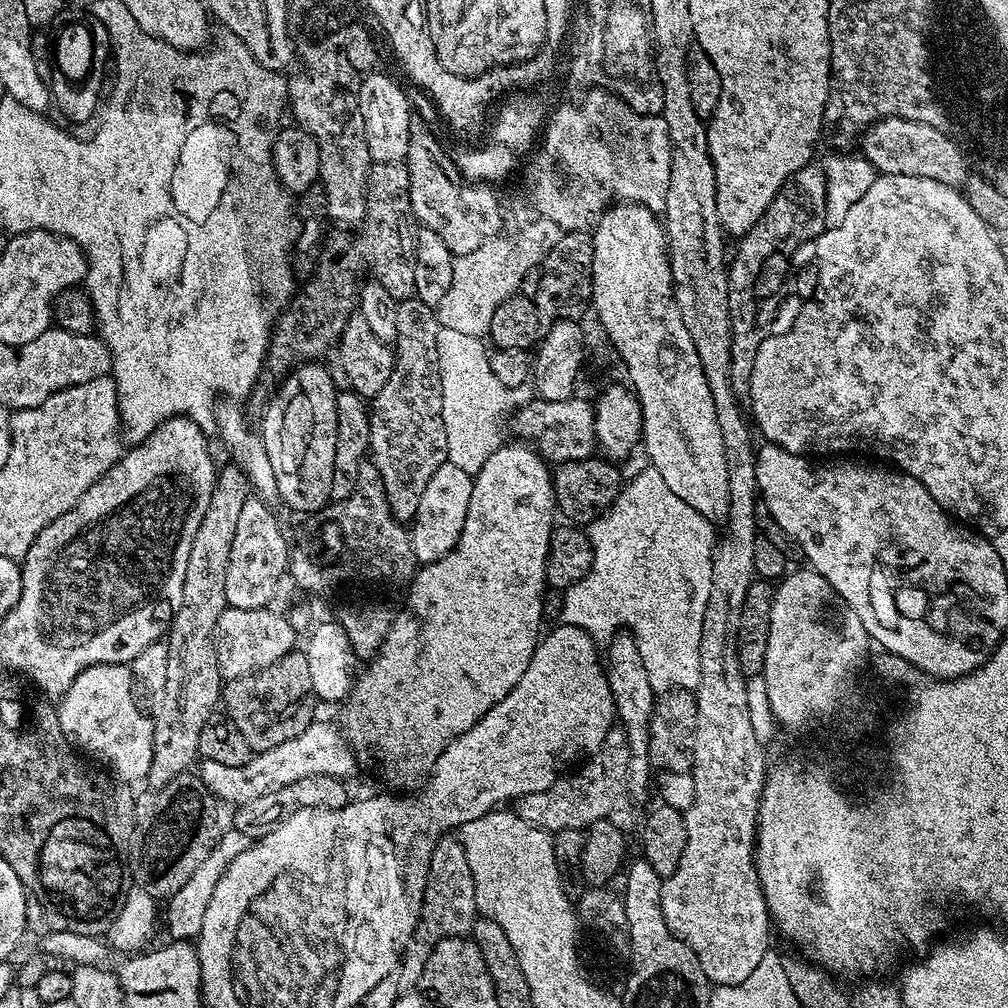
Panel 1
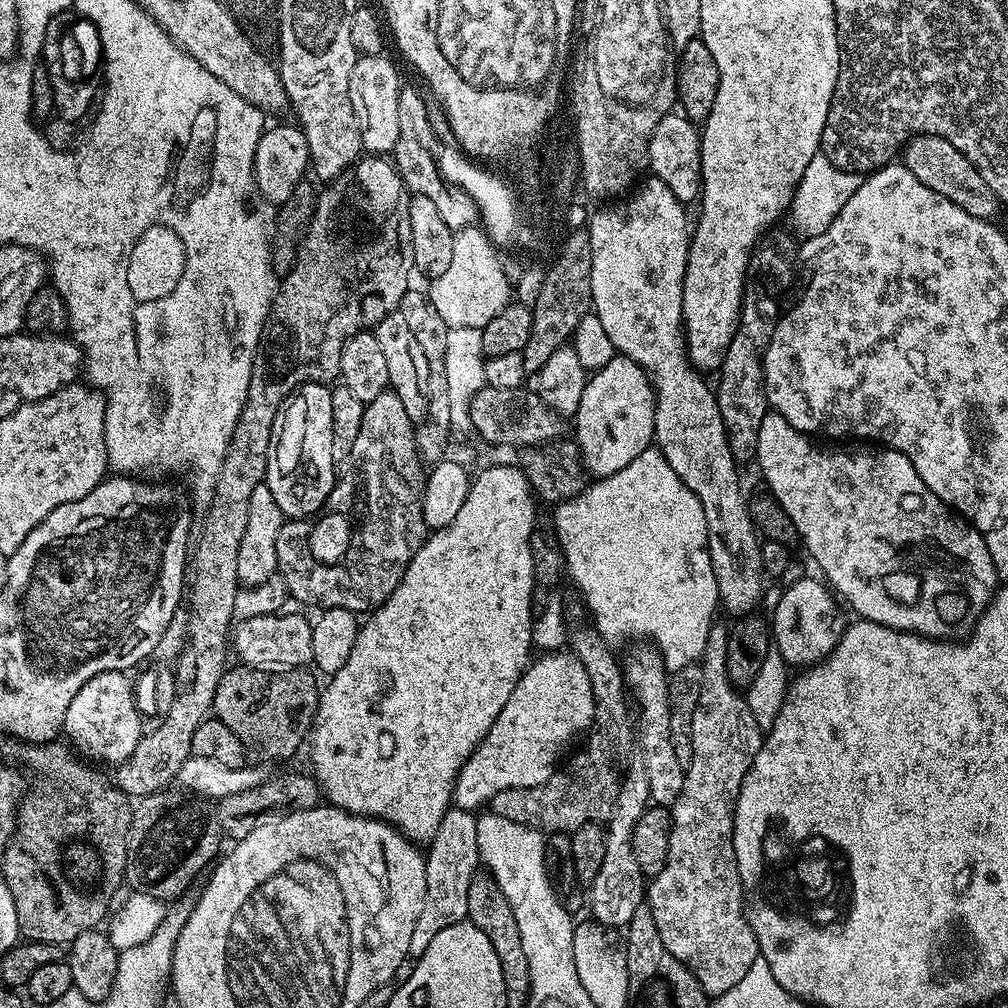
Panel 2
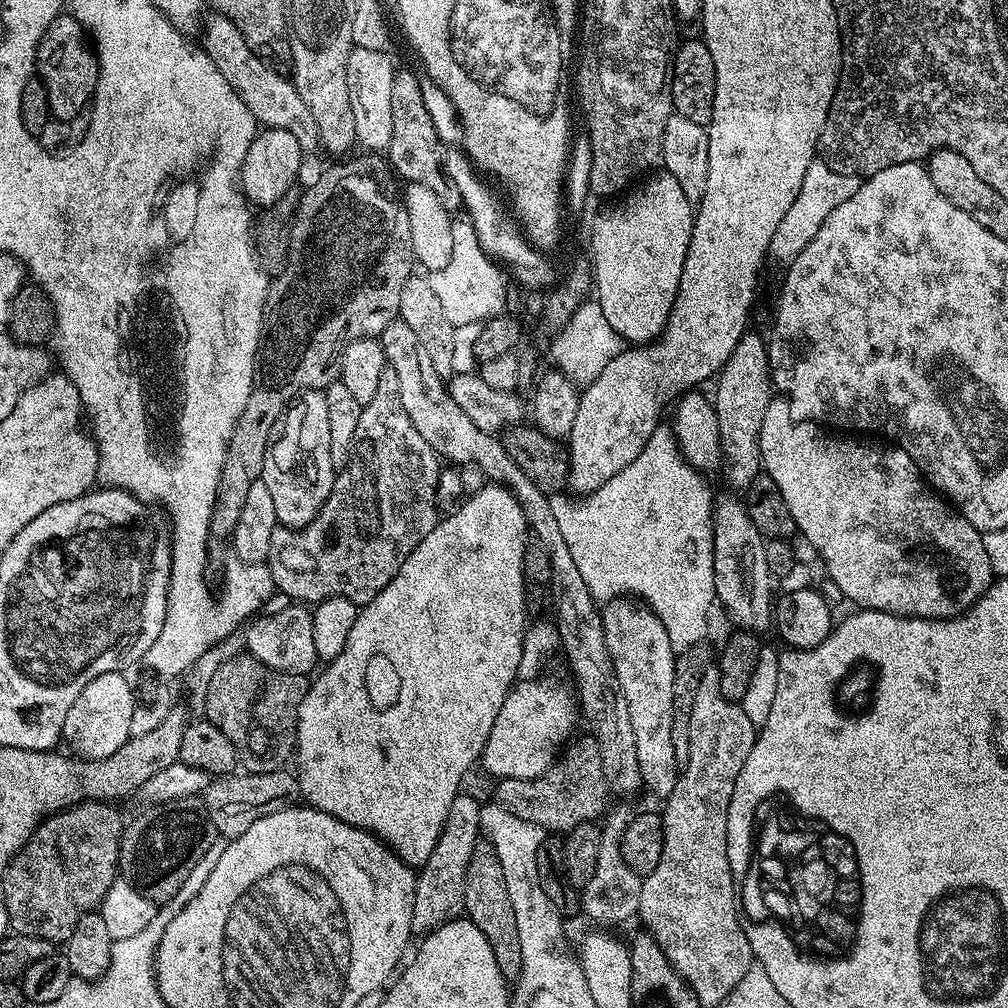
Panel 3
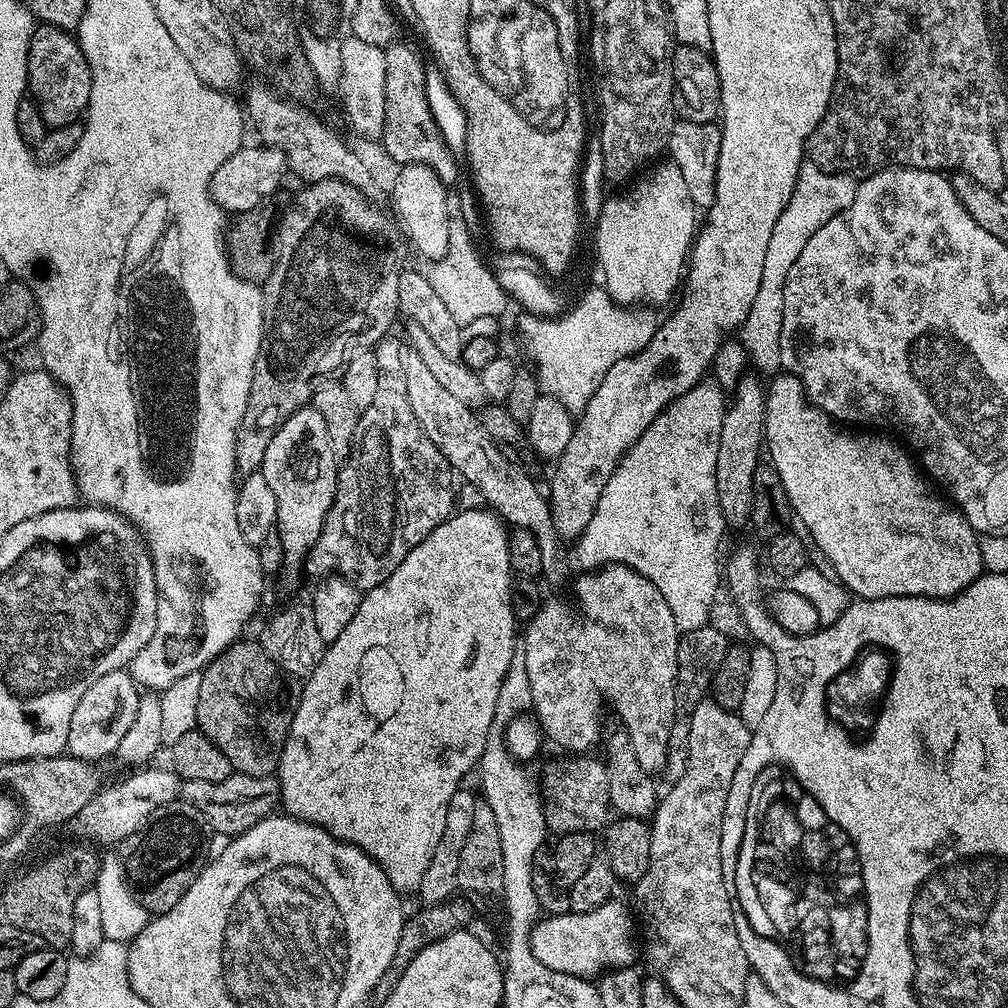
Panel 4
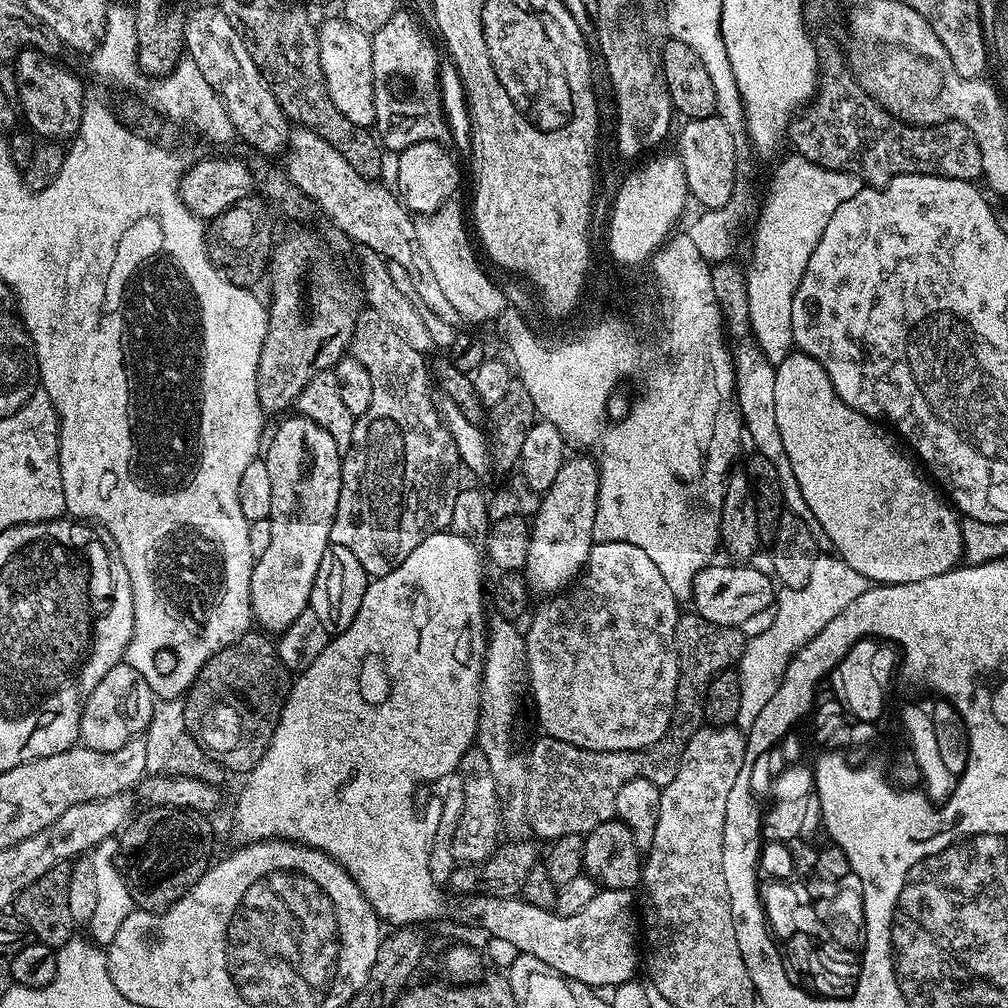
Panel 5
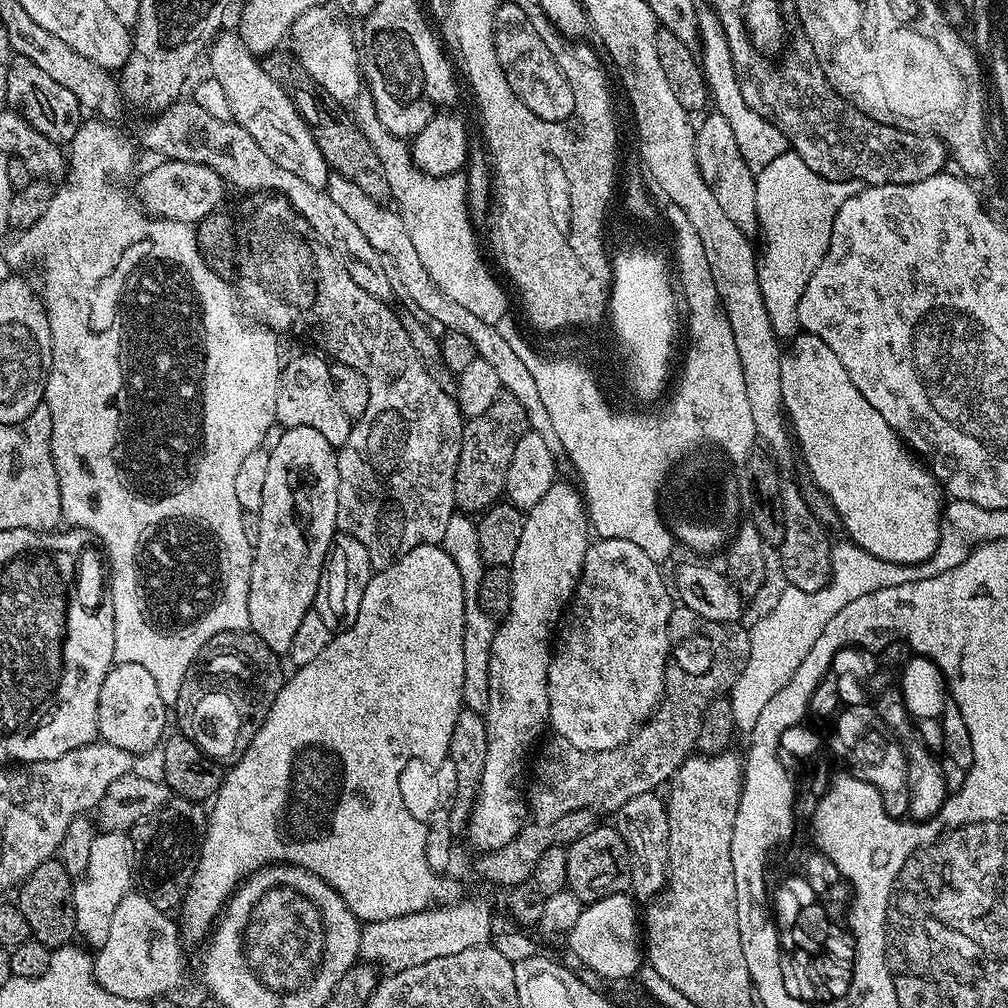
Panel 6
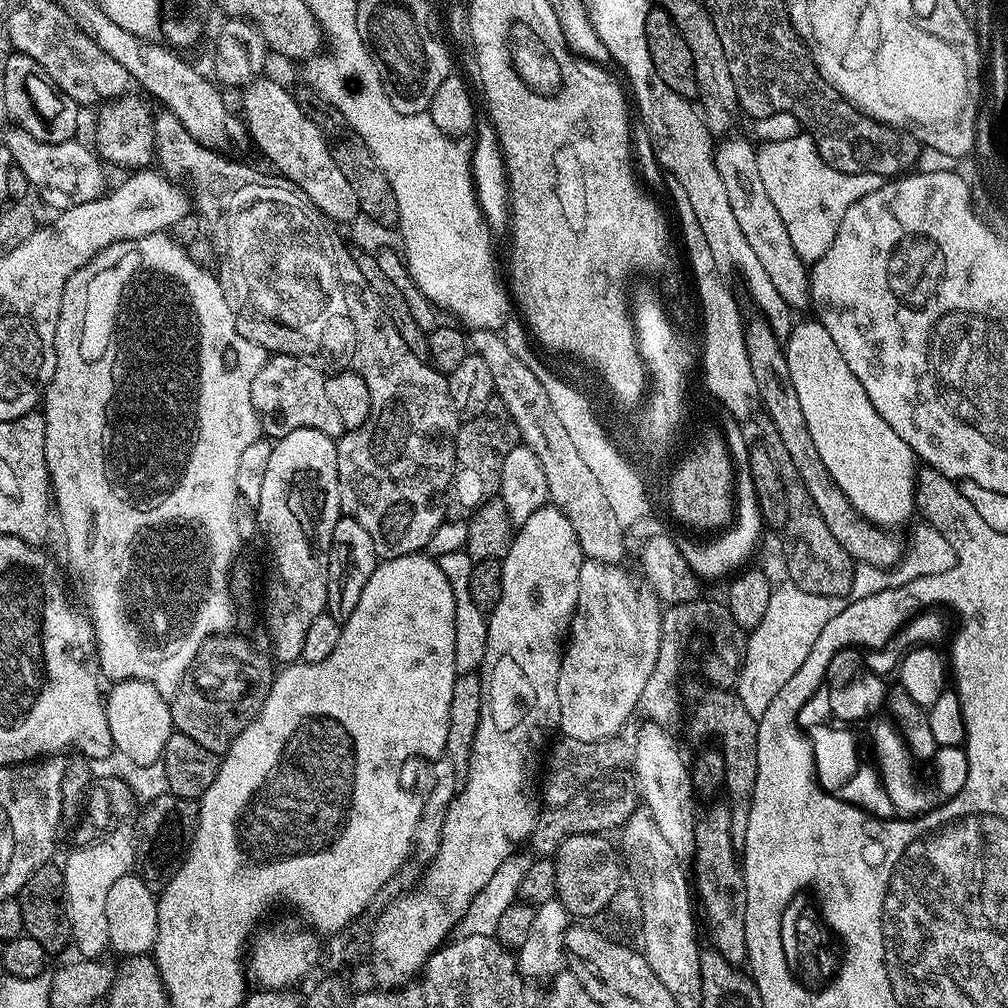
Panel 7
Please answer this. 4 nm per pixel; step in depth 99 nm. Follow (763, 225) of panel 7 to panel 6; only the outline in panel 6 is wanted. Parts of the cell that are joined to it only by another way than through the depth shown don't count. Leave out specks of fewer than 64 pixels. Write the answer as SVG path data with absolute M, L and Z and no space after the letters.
M717 114L705 115L704 121L699 121L696 128L696 157L698 158L698 170L702 178L714 192L714 198L722 205L722 211L726 218L734 222L745 236L752 238L757 235L758 221L756 218L756 178L754 171L743 160L742 151L738 148L734 133L726 118Z

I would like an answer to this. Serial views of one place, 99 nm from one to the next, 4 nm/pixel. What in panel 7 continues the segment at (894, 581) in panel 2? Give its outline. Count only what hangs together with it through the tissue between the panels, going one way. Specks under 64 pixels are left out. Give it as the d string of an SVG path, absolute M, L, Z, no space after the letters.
M809 318L799 324L793 323L791 332L786 337L786 347L784 349L784 357L788 363L790 370L790 382L794 386L794 394L798 394L798 403L802 406L802 418L806 418L806 430L810 430L810 438L814 438L814 450L818 450L818 458L822 462L822 466L826 466L826 470L831 474L832 480L842 490L842 494L846 494L846 498L854 506L854 510L864 519L869 520L871 524L885 530L900 530L904 523L911 518L912 512L917 511L916 506L916 481L918 479L918 457L912 448L902 442L902 438L898 438L898 434L894 434L894 430L890 430L890 425L886 423L886 418L882 418L882 414L878 414L878 410L874 410L874 402L870 402L870 398L866 394L866 390L862 390L862 382L858 382L858 378L854 378L854 370L850 370L850 366L846 366L846 358L842 358L842 350L838 350L838 345L834 343L834 338L830 338L826 326L822 326L819 320Z

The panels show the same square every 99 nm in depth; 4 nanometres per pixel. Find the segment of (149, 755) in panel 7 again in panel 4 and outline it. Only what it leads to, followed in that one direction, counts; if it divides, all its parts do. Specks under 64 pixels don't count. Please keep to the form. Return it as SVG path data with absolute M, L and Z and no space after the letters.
M121 670L102 674L86 694L82 694L74 714L70 717L70 738L67 755L79 760L100 762L103 756L112 756L116 747L126 738L126 730L134 722L140 709L141 689L132 678L131 671Z

